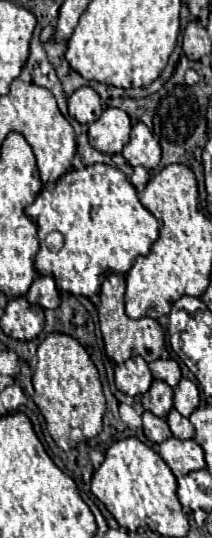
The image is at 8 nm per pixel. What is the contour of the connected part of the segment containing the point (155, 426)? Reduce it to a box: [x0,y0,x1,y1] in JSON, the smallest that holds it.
[142,410,172,444]

